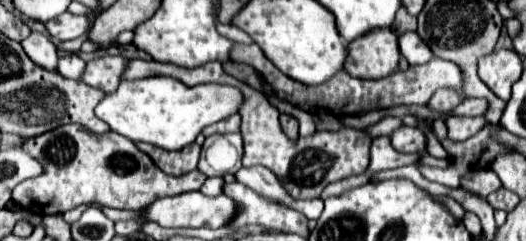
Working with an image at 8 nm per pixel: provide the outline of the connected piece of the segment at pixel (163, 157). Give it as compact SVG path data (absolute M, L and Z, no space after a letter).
M137 143L137 147L141 151L145 151L153 163L167 175L185 175L193 169L197 169L197 161L199 161L199 151L201 147L197 143L191 143L179 151L163 151L159 147L153 145L145 145L145 143Z

